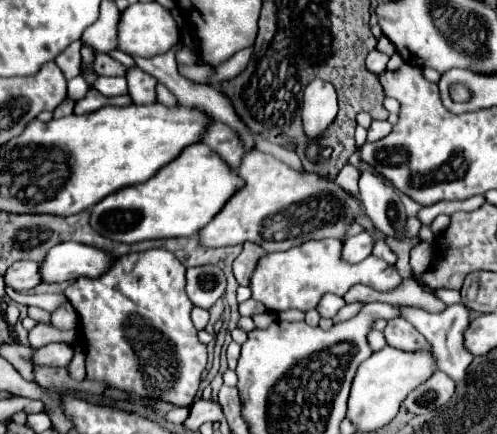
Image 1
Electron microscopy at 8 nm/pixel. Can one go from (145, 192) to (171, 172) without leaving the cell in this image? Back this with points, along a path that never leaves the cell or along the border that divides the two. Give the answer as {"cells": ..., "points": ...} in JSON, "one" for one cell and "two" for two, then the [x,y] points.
{"cells":"one","points":[[157,183]]}

